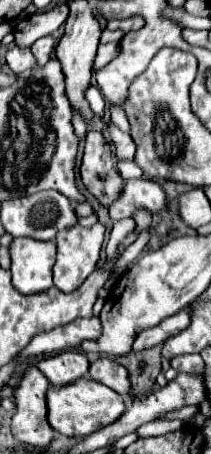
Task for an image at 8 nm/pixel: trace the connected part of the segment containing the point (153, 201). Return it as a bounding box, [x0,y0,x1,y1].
[109,176,166,222]

